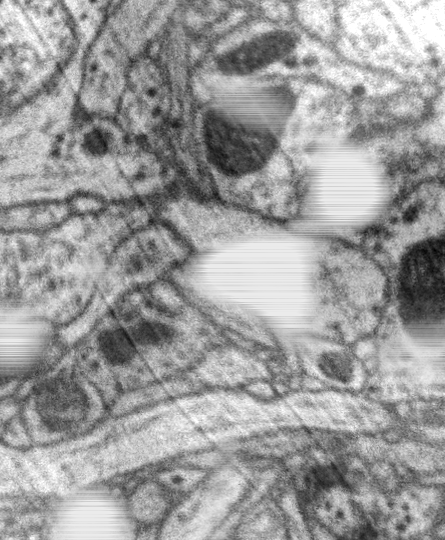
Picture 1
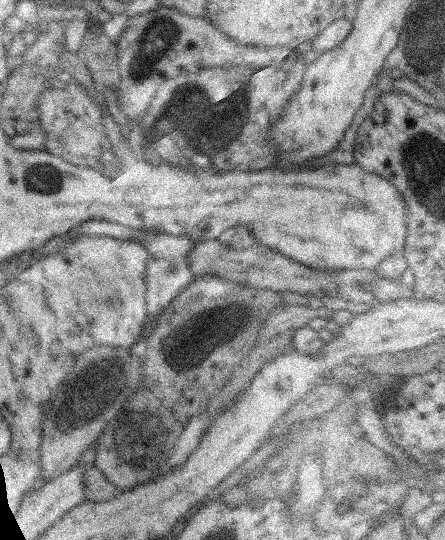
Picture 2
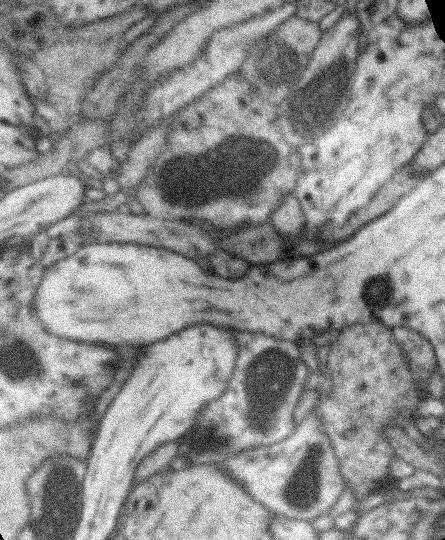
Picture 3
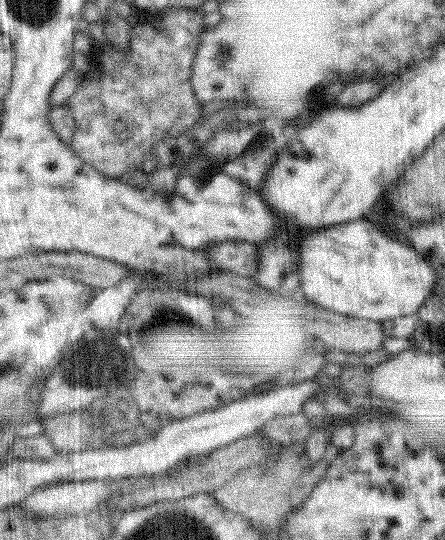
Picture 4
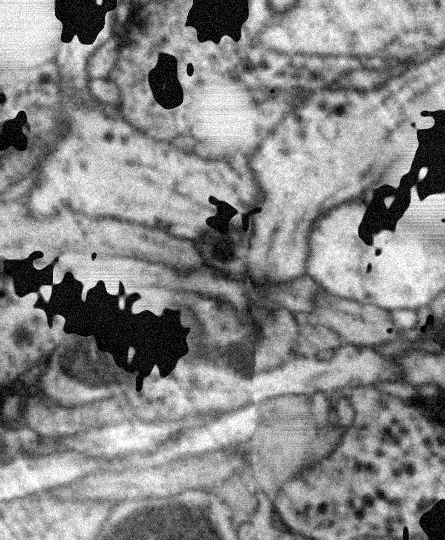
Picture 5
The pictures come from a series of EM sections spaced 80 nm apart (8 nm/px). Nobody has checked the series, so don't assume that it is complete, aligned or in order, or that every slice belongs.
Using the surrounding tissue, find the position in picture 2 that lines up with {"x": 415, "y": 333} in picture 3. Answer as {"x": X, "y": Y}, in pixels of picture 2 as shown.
{"x": 16, "y": 137}

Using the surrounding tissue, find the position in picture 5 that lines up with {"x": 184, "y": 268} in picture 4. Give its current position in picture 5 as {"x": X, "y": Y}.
{"x": 199, "y": 265}

